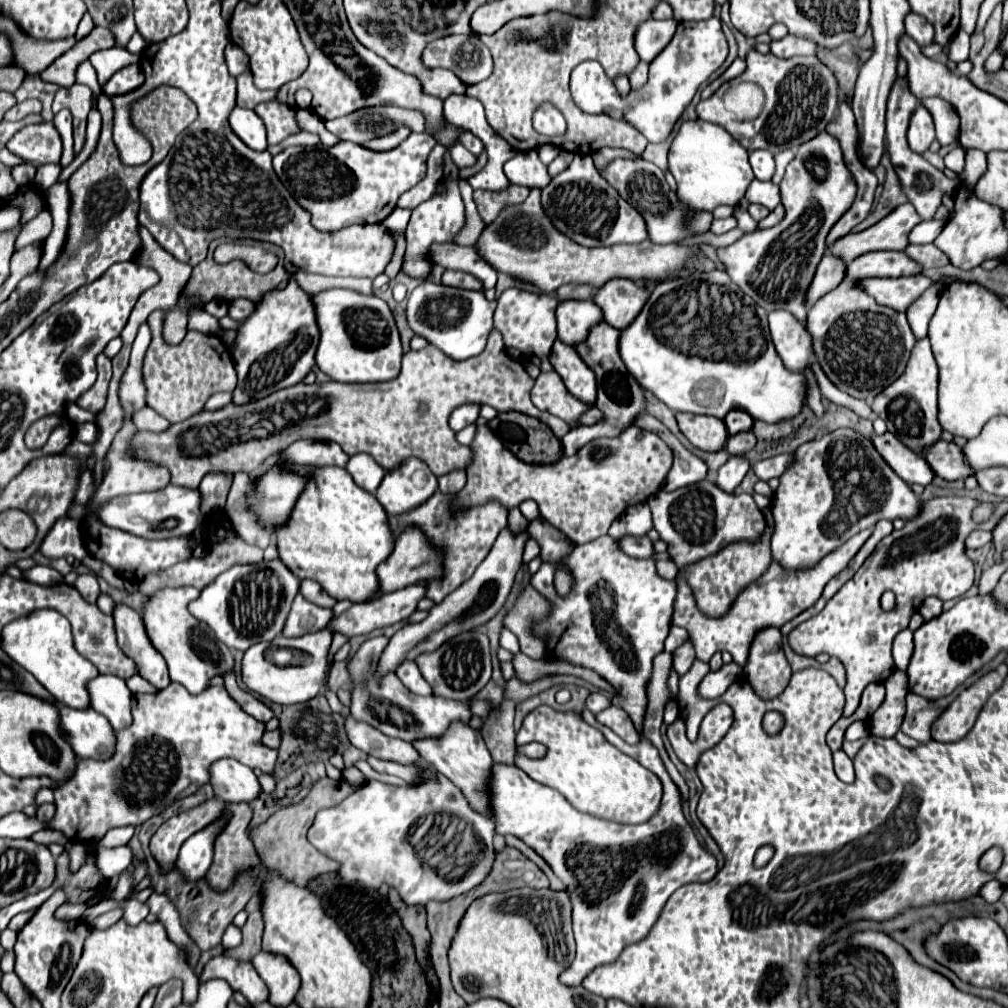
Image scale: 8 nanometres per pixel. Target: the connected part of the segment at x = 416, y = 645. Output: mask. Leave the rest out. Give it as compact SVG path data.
M505 527L491 553L483 559L483 563L477 567L477 571L473 573L471 579L467 579L463 585L459 585L451 595L447 595L441 603L433 605L433 609L429 611L427 619L423 619L421 623L413 623L413 625L405 625L403 629L399 629L389 645L385 647L381 659L377 661L377 669L373 673L375 681L383 679L387 673L393 673L397 671L399 663L403 663L403 659L417 659L419 655L423 653L431 653L435 651L439 645L443 645L445 641L453 639L455 635L461 635L465 631L473 631L475 627L479 625L485 625L487 621L491 621L499 609L505 605L509 593L511 593L511 587L513 587L513 581L515 581L515 575L521 567L521 555L523 555L523 547L525 547L525 541L529 539L529 533L523 531L519 533L517 537L511 535L511 531Z

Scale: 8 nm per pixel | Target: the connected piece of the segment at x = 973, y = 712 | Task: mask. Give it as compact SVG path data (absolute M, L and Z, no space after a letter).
M999 665L989 675L981 677L969 689L965 689L939 717L939 721L935 721L933 739L951 743L965 737L975 725L979 709L983 709L987 699L1003 685L1003 677L1007 677L1007 665Z

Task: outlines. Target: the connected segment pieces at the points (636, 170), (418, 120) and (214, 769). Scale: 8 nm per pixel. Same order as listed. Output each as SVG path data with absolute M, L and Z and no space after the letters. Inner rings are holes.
M615 159L603 171L603 177L619 191L619 195L633 205L647 223L647 233L653 243L681 243L689 237L709 233L713 223L711 211L691 211L687 203L679 203L679 195L671 191L665 181L663 171L649 161L629 161L629 159Z
M367 107L353 111L345 117L337 117L331 121L325 121L327 131L337 135L339 139L355 141L355 143L365 143L371 139L385 137L399 127L409 127L411 131L423 131L423 117L417 111L405 111L405 109L395 109L395 107ZM405 123L405 125L403 125ZM407 123L413 125L409 127Z
M219 759L211 765L211 785L215 795L229 803L251 803L261 795L257 775L235 759Z

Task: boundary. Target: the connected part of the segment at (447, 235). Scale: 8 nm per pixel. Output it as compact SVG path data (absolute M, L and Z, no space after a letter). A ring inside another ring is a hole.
M447 183L447 193L445 195L435 195L433 199L421 203L419 207L413 209L413 215L407 225L407 251L403 257L403 267L401 271L411 277L411 279L421 279L427 281L435 263L431 259L431 245L435 243L453 243L457 233L465 227L465 205L459 195L457 183Z

